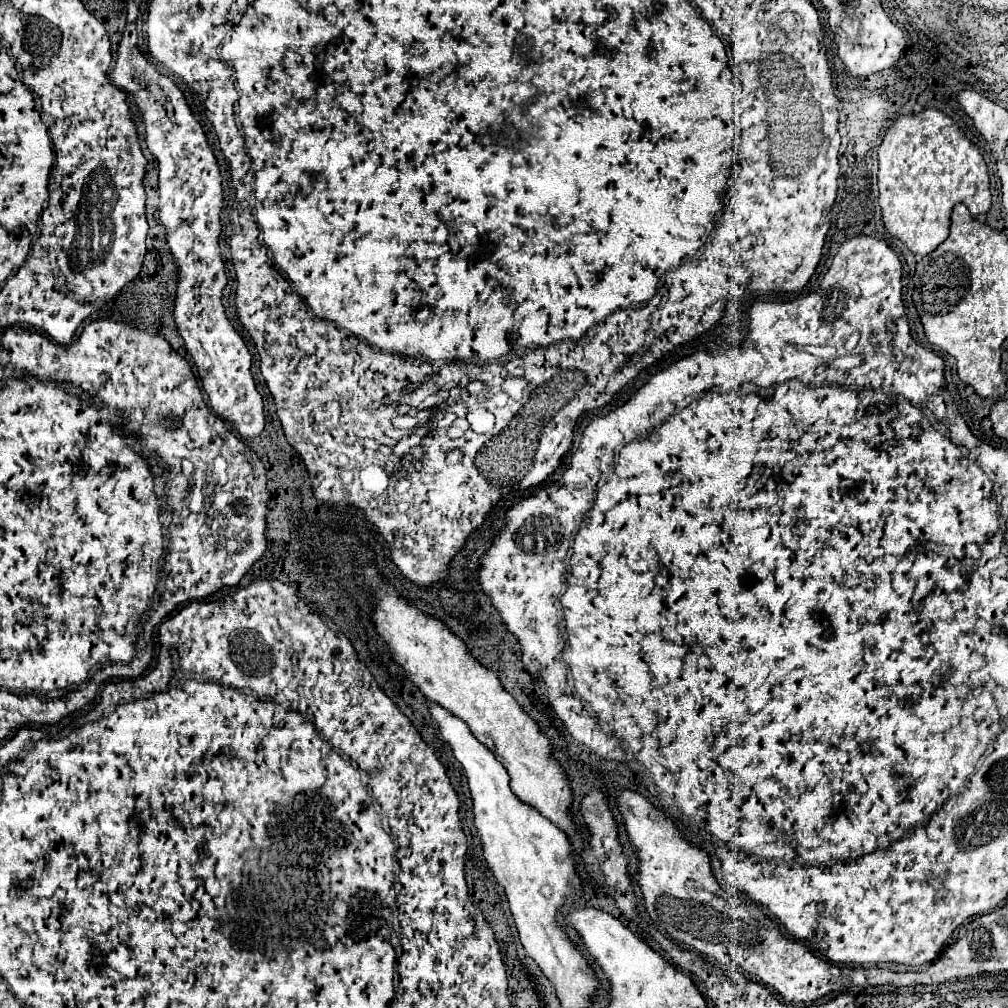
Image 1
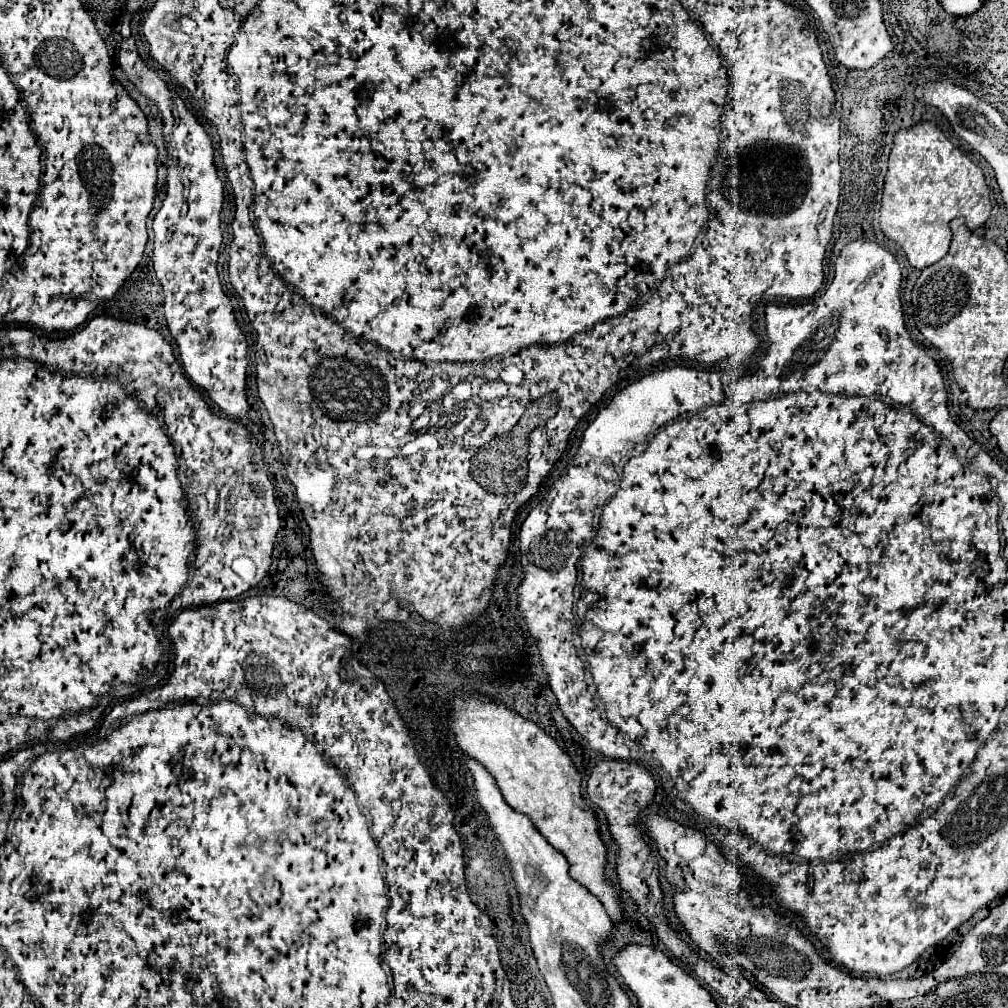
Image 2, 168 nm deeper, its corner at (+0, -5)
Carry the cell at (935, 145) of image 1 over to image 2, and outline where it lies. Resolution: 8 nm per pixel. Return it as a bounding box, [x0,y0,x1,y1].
[879,123,991,269]

